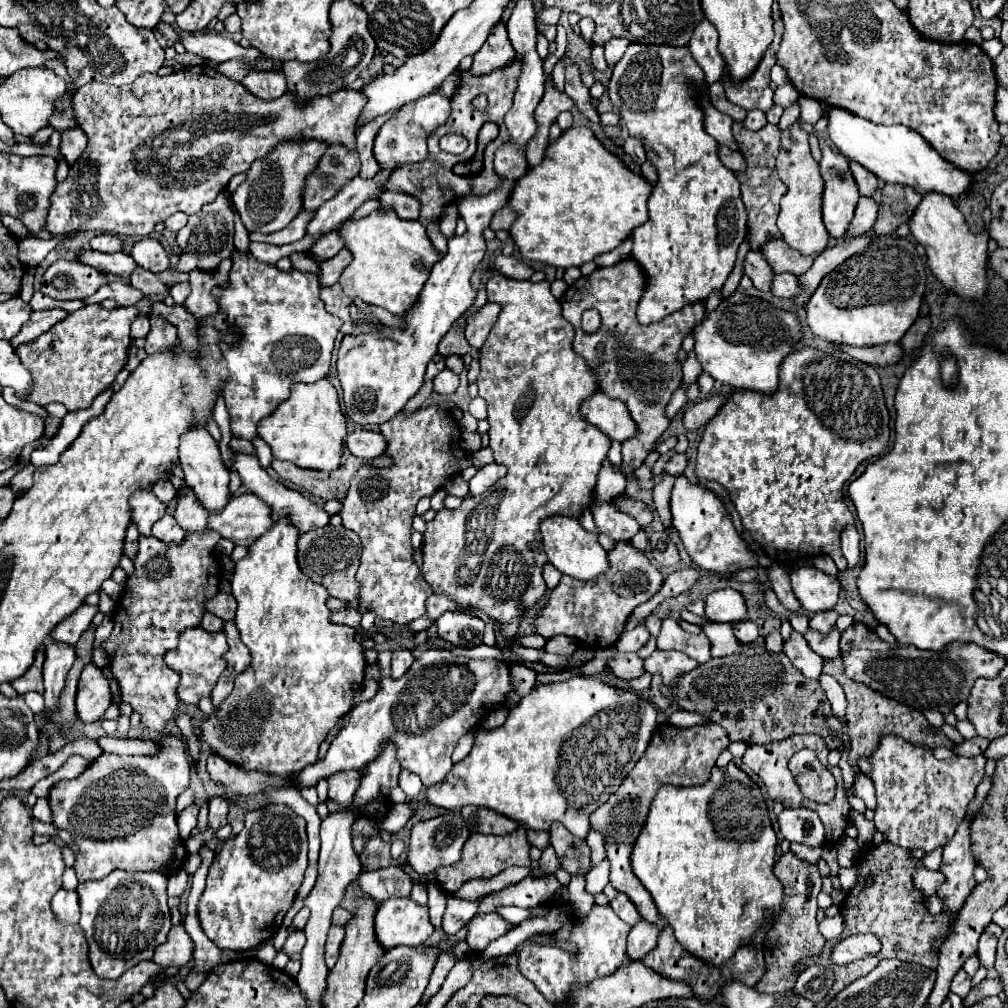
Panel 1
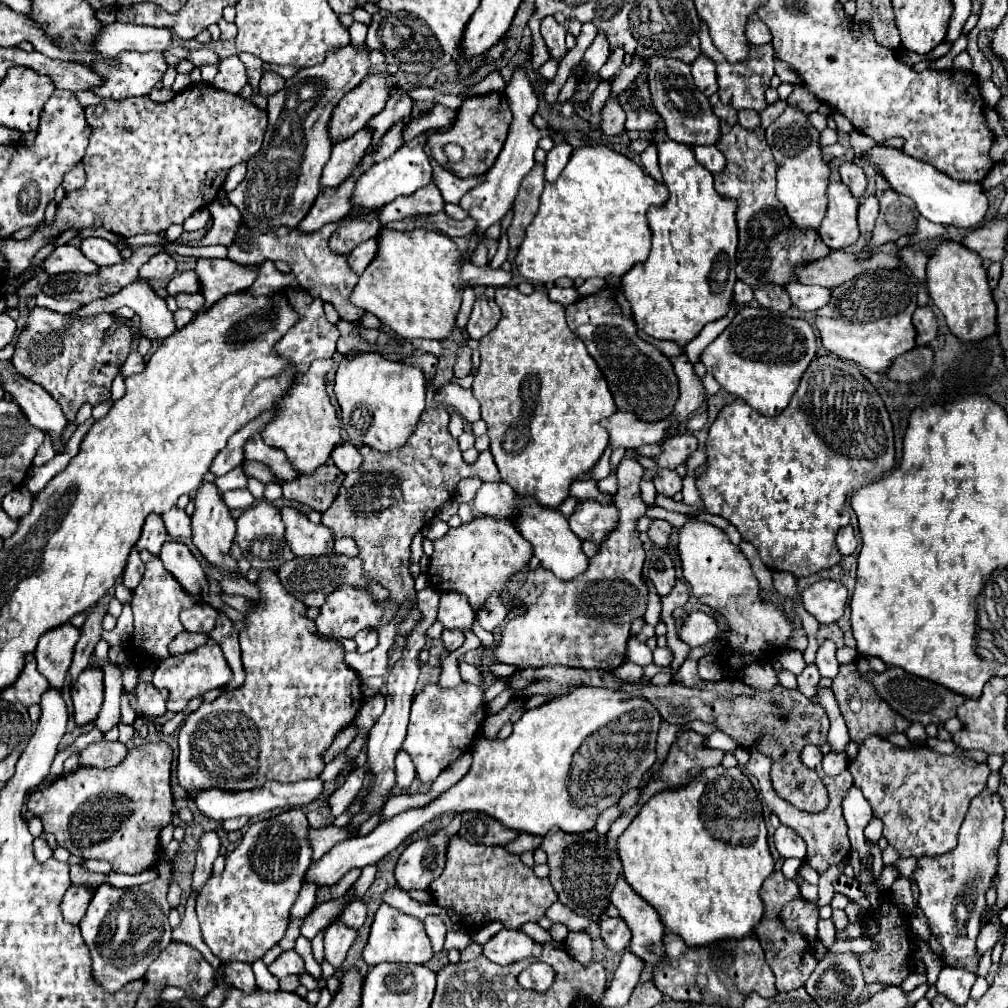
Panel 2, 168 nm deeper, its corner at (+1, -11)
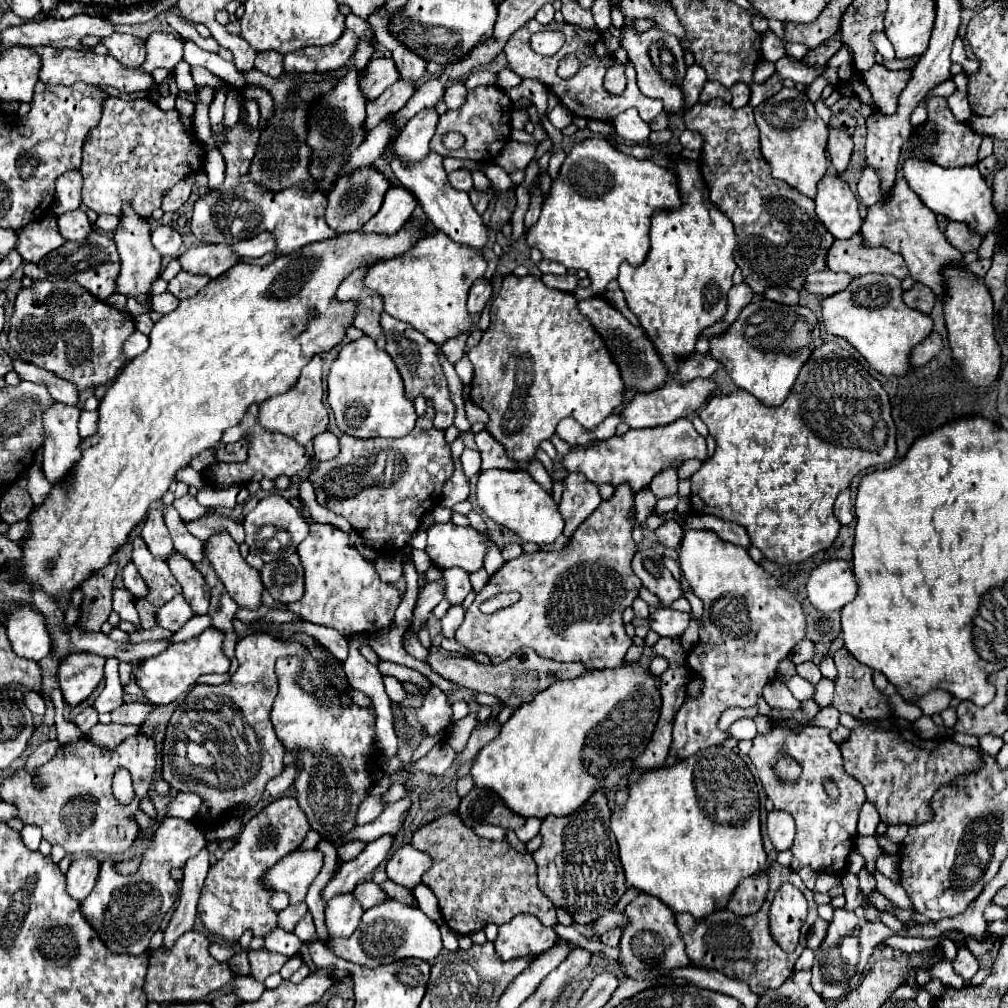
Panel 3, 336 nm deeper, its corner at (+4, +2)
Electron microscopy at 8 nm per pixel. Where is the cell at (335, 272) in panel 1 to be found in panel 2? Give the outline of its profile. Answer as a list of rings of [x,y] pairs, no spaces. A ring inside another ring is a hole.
[[[377,238],[365,240],[363,244],[359,244],[351,254],[349,254],[349,264],[355,272],[363,272],[367,268],[367,264],[377,256]]]

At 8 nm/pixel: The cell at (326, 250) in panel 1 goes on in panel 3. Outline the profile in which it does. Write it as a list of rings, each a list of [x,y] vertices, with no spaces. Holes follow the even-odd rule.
[[[364,167],[364,171],[356,171],[352,179],[340,179],[340,183],[336,183],[332,191],[328,191],[328,209],[326,209],[328,227],[334,229],[338,235],[360,231],[362,225],[378,213],[388,187],[390,183],[386,181],[386,177],[372,167]]]

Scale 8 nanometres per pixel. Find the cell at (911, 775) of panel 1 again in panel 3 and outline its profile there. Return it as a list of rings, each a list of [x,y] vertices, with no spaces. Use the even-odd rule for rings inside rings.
[[[852,729],[850,737],[840,743],[840,749],[846,773],[862,783],[866,801],[878,809],[880,819],[886,825],[904,823],[910,827],[928,823],[934,817],[932,797],[938,789],[956,781],[960,775],[982,767],[982,755],[974,747],[962,747],[952,740],[925,740],[912,731],[904,733],[897,729]]]

